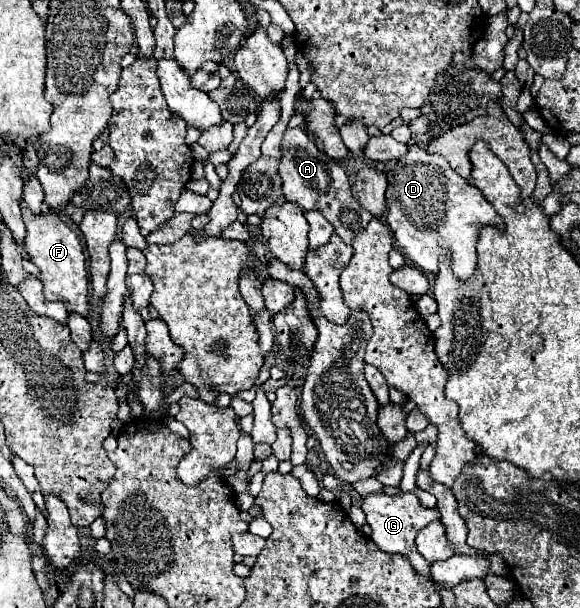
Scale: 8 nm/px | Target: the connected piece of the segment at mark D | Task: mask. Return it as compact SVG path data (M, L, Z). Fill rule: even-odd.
M417 145L407 151L407 155L399 161L399 167L387 171L387 179L385 221L391 227L399 249L417 269L435 275L439 251L447 247L453 253L453 273L465 281L477 267L475 243L479 227L503 227L499 215L487 203L483 193L455 173L443 157L427 153Z

